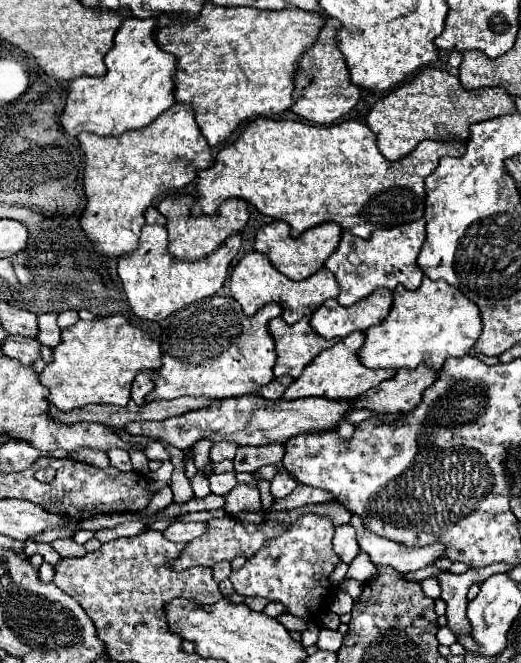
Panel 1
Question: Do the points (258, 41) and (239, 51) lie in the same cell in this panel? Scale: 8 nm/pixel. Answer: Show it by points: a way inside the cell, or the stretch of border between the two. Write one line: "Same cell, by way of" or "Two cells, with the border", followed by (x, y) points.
Same cell, by way of (249, 57), (239, 55)

